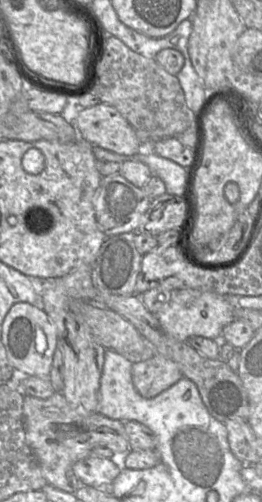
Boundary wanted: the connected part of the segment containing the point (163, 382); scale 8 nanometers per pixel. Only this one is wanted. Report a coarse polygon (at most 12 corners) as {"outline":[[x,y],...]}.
{"outline":[[160,354],[132,363],[135,389],[156,397],[183,377]]}

